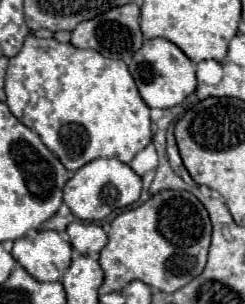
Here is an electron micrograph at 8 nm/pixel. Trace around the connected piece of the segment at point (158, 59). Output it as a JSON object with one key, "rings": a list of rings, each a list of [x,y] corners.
{"rings":[[[166,38],[146,40],[144,46],[132,56],[128,70],[140,90],[142,100],[150,108],[174,108],[196,90],[196,64]]]}

